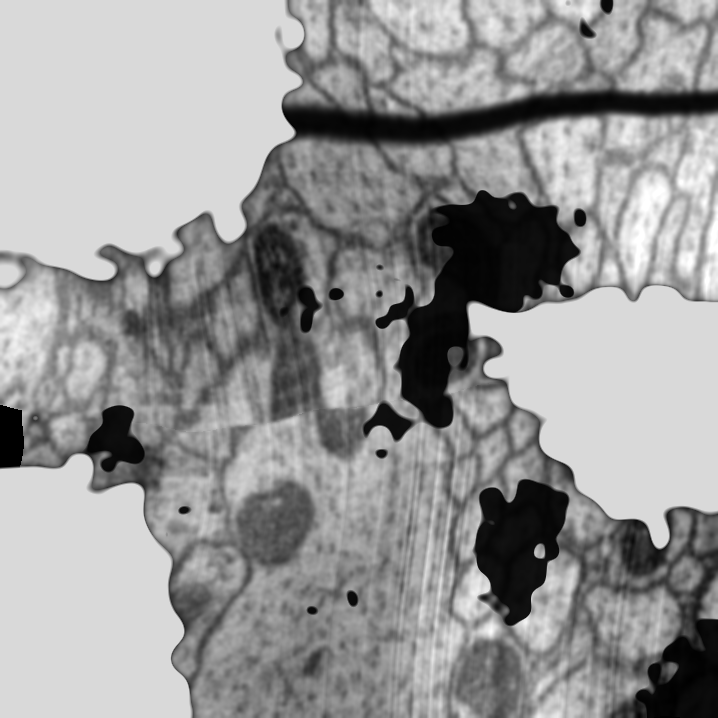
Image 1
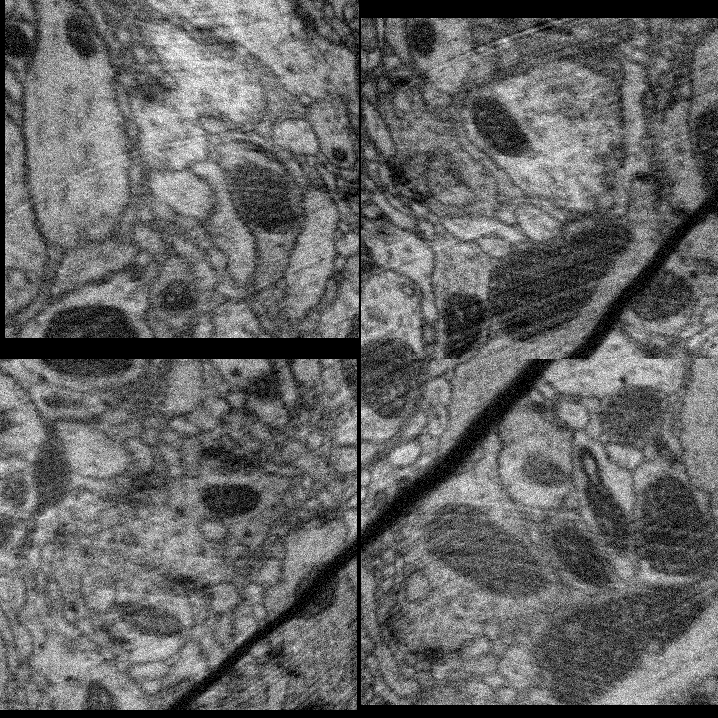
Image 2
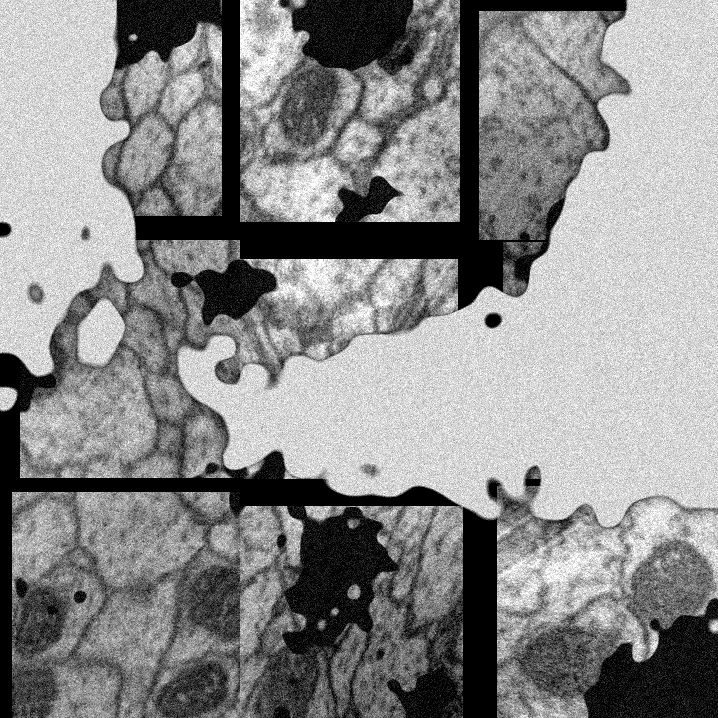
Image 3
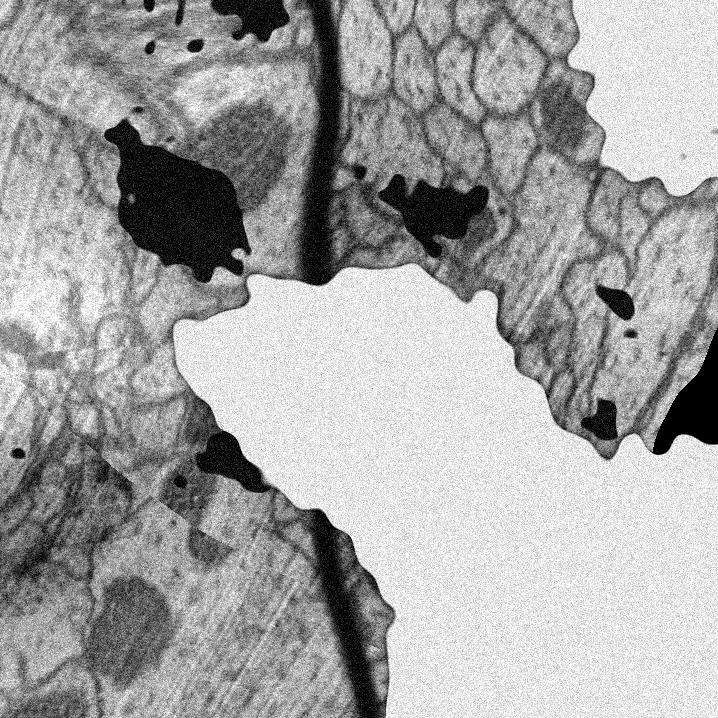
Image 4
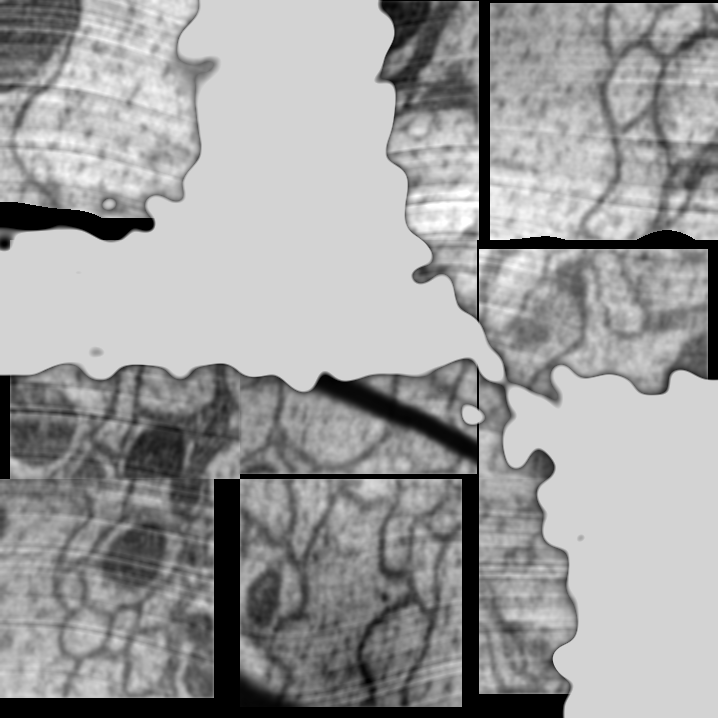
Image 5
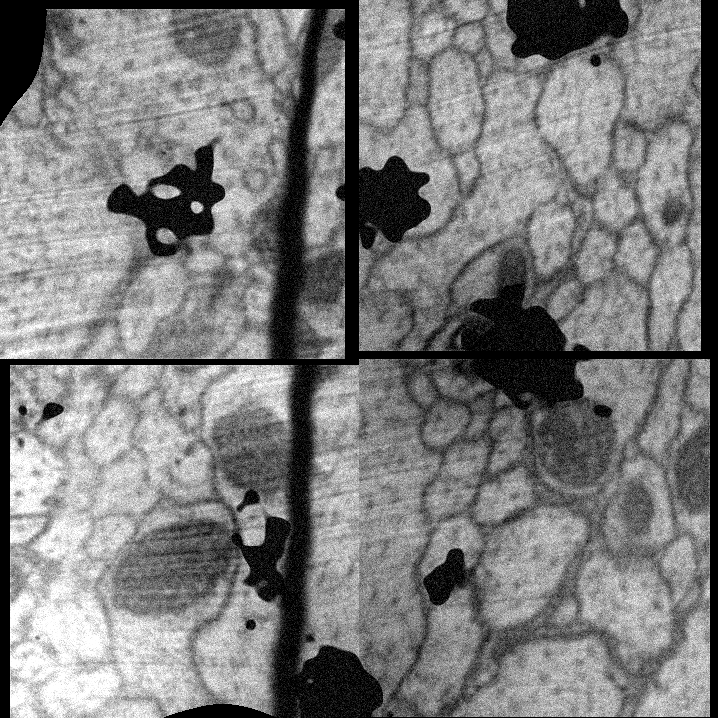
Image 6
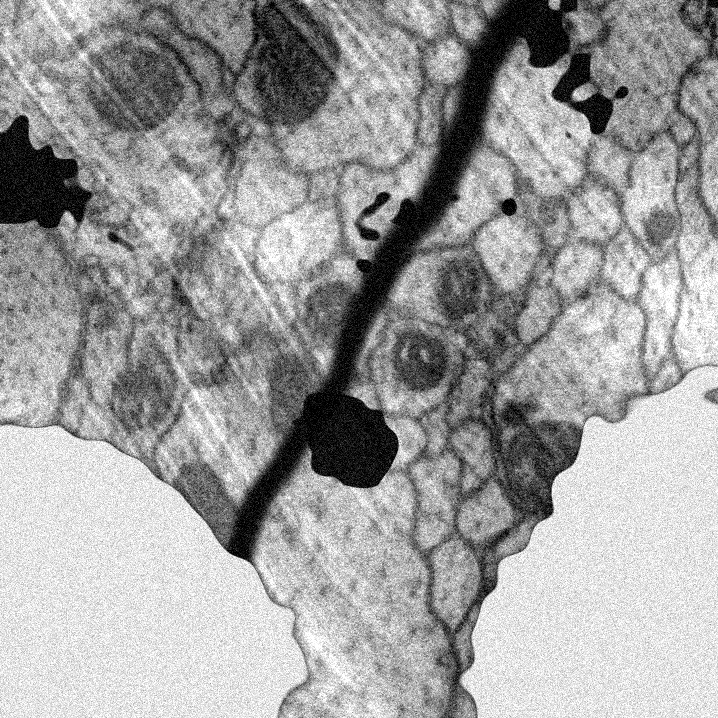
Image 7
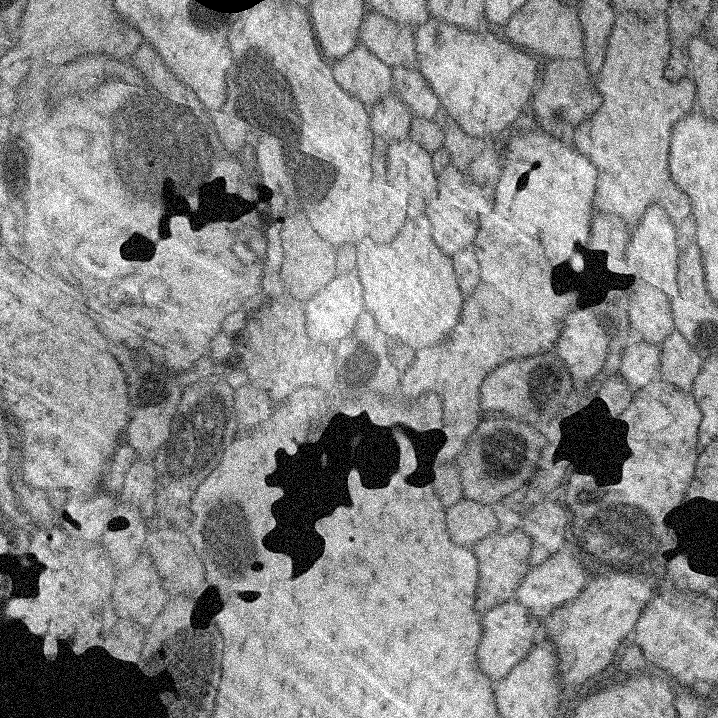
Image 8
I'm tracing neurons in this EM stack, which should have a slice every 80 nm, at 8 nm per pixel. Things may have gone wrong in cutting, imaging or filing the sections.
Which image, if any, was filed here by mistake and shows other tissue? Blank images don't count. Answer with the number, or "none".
2

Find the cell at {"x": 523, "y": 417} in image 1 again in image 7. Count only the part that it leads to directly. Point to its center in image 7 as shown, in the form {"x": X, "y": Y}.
{"x": 470, "y": 394}

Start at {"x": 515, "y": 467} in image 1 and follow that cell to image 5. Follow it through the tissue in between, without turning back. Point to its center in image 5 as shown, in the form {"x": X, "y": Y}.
{"x": 150, "y": 655}

